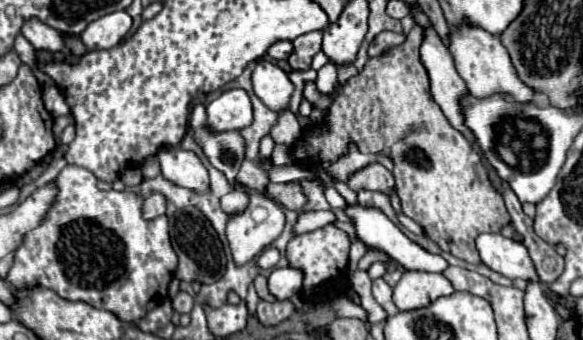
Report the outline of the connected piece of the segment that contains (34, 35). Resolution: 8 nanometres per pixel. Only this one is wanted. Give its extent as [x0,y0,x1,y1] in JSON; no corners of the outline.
[21,19,65,53]

